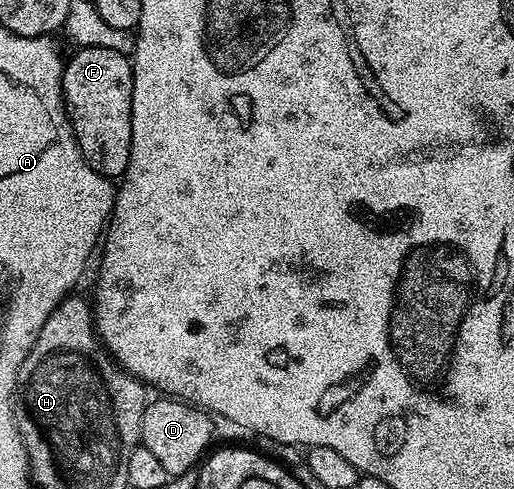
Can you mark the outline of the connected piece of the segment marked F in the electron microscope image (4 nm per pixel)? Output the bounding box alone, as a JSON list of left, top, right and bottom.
[60,47,132,178]

